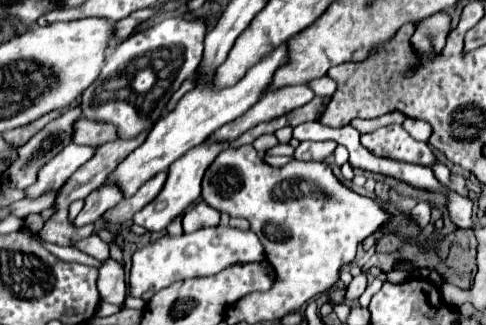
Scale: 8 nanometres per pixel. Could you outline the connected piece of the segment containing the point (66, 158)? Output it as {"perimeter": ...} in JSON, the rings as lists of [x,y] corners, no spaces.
{"perimeter":[[[72,143],[72,145],[64,147],[64,151],[60,151],[60,155],[56,155],[56,159],[50,159],[40,169],[36,183],[26,189],[28,191],[26,197],[36,199],[36,195],[42,195],[44,191],[48,191],[52,187],[62,187],[80,165],[84,165],[88,159],[92,159],[94,153],[96,153],[96,147],[90,147],[90,145]]]}

